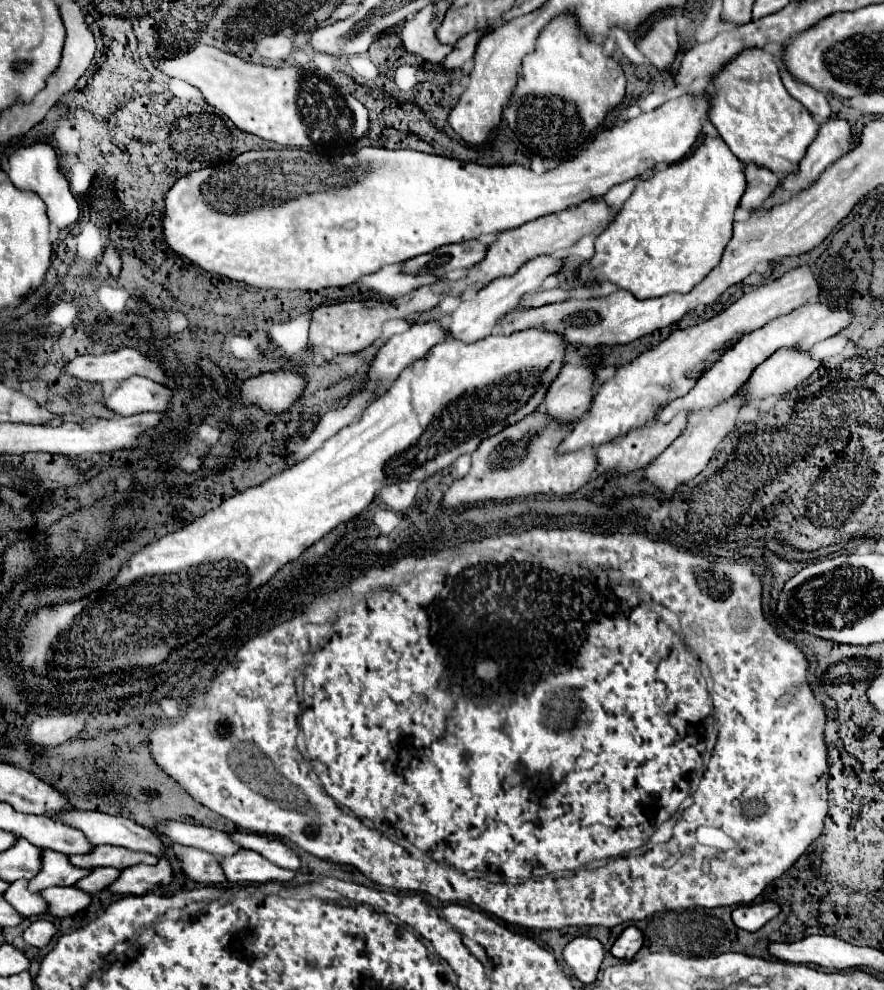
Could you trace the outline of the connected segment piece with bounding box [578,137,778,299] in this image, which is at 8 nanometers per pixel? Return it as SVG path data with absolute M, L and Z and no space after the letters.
M706 137L704 143L692 155L680 159L674 165L668 165L666 169L656 171L654 177L640 181L634 193L622 205L616 219L602 235L598 235L594 243L594 257L586 261L578 271L580 285L598 285L602 281L610 281L618 285L618 289L630 291L636 299L662 297L674 291L688 293L718 265L718 259L722 259L722 251L726 249L726 243L732 237L734 211L738 207L738 201L740 207L746 211L760 209L760 205L764 205L764 201L778 185L778 177L772 171L748 163L742 173L742 167L742 161L732 155L732 151L720 137Z

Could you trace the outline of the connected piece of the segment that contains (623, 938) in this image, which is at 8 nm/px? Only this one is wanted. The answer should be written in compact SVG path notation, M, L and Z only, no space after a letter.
M626 927L622 931L622 935L614 941L610 953L616 957L616 959L632 959L638 949L642 947L642 933L636 929L636 927Z

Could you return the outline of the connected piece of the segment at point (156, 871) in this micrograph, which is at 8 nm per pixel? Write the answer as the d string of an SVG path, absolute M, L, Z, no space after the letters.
M160 859L156 865L134 865L122 869L118 879L108 887L114 895L144 895L158 885L166 885L172 879L172 867L166 859Z

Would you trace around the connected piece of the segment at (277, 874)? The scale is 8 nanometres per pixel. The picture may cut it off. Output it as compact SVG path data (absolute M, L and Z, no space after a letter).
M240 849L238 855L222 857L220 867L226 879L232 883L268 883L268 881L294 879L294 871L282 869L266 861L256 851L248 851L248 849Z

